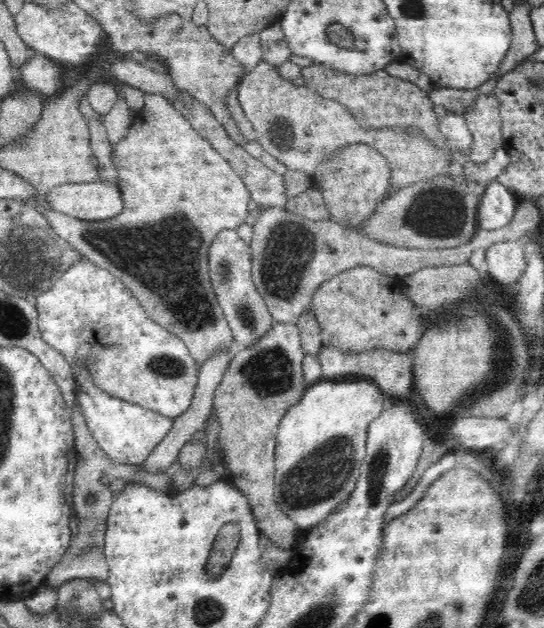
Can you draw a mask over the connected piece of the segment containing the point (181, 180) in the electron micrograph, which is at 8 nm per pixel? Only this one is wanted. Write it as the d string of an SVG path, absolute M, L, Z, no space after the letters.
M144 93L144 107L140 109L135 115L132 125L128 133L116 144L117 163L119 163L118 181L120 193L123 199L123 208L121 212L113 218L108 218L100 221L84 221L76 219L72 216L60 213L56 210L44 210L43 216L50 222L55 233L61 238L66 239L68 243L78 250L83 257L95 263L102 269L107 269L115 275L129 290L136 296L140 305L145 309L145 312L160 326L167 329L170 333L176 335L187 345L191 357L196 361L199 367L202 367L210 357L214 357L216 353L224 348L234 349L233 333L228 325L227 319L223 314L223 309L219 304L217 295L211 286L211 277L209 276L209 247L215 240L215 237L220 233L220 230L231 230L240 227L244 223L244 219L249 214L248 201L252 199L250 192L243 184L241 177L232 169L230 162L222 155L214 151L214 147L208 143L207 139L200 137L197 131L191 128L187 123L187 119L180 115L172 107L170 100L158 93Z

